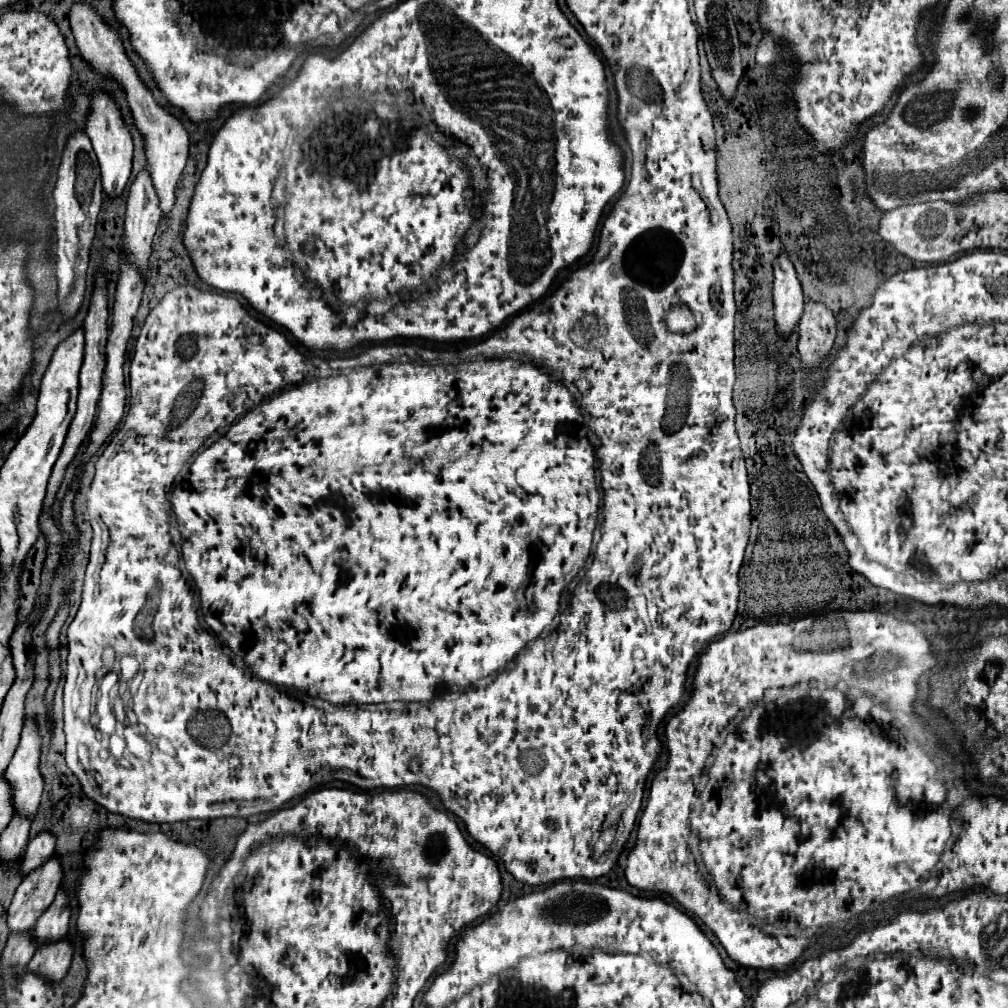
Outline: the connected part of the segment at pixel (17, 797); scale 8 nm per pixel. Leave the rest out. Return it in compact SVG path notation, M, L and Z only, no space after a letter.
M26 720L18 750L6 768L6 780L12 786L14 814L28 820L36 816L44 788L38 762L40 762L40 736L36 732L36 724Z

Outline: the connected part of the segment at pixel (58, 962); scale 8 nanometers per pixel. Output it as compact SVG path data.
M60 940L56 944L48 944L36 950L26 966L26 972L36 974L42 980L48 980L50 984L60 984L70 968L70 960L72 946L66 940Z

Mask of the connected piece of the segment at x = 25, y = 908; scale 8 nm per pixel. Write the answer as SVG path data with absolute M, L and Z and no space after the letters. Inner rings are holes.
M52 856L44 866L30 872L18 886L8 908L6 924L10 932L30 932L36 920L52 904L62 880L60 860Z

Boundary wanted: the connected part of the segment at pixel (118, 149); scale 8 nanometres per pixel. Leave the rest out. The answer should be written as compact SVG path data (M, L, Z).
M94 92L92 114L86 124L86 134L98 156L98 164L100 164L100 172L102 172L102 190L104 190L106 198L114 200L124 192L124 188L130 180L130 174L132 174L132 136L130 136L126 122L122 120L122 114L120 114L116 102L112 98L108 98L104 92Z

